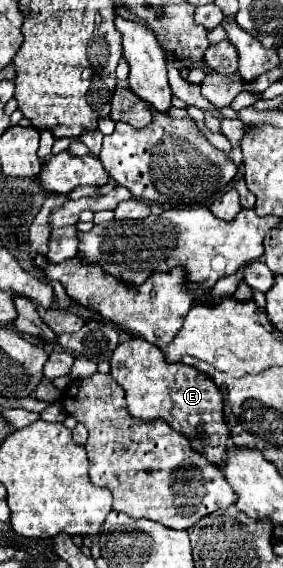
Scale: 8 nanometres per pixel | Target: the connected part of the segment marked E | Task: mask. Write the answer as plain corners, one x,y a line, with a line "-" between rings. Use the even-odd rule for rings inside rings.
133,337
121,343
111,355
111,377
125,389
131,417
143,421
163,419
175,431
191,439
193,451
199,451
209,463
223,465
231,431
223,419
223,395
211,377
189,365
167,363
165,355
153,343

